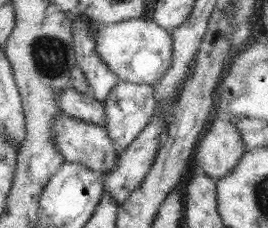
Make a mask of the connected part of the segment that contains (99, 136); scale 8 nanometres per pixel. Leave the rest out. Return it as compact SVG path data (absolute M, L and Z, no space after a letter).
M63 112L52 123L52 133L54 133L54 143L59 148L65 162L80 163L101 173L110 172L116 166L118 150L103 126L69 117Z

